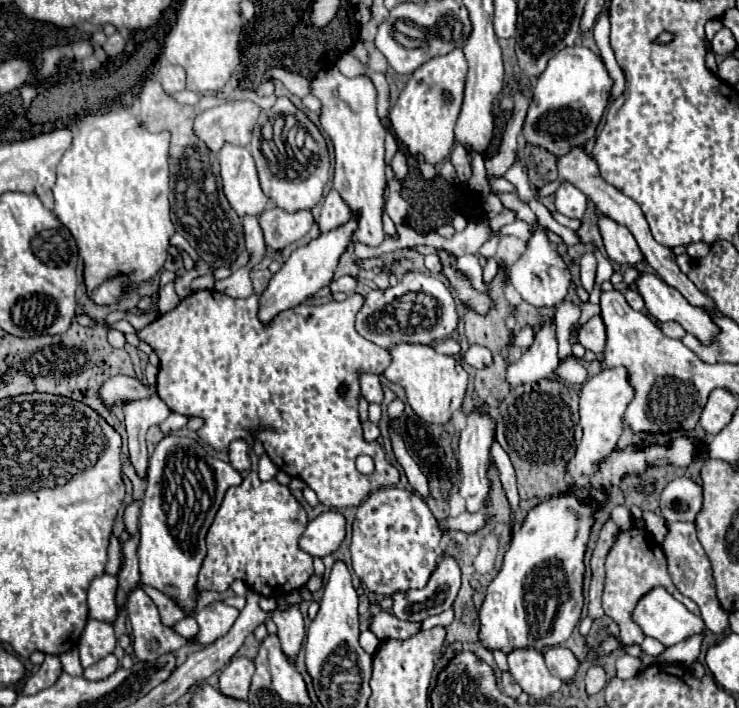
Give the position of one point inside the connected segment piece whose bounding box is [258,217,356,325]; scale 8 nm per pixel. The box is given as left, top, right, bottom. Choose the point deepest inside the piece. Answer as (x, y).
(309, 268)

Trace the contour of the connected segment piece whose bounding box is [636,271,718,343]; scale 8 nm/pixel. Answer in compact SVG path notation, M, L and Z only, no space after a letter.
M640 273L636 279L636 289L646 303L646 311L660 323L678 321L688 333L696 335L702 343L710 343L718 333L712 317L698 307L692 307L680 291L672 289L654 273Z

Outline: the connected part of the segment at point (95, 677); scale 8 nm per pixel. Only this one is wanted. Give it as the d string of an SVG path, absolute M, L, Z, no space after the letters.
M108 655L108 657L104 657L102 661L94 663L92 667L84 669L84 677L86 677L88 681L102 681L102 679L110 677L116 669L118 669L118 659L116 659L114 655Z

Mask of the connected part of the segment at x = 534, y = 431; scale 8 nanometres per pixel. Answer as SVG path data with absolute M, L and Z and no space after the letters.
M554 379L518 385L502 399L498 415L504 421L506 437L502 449L516 469L520 497L550 497L560 491L568 481L566 463L574 455L578 443L578 393Z

